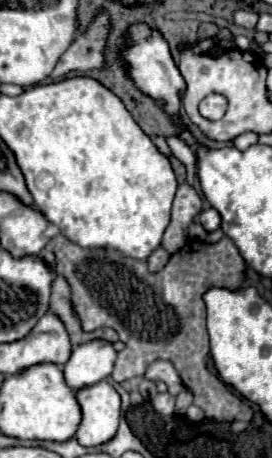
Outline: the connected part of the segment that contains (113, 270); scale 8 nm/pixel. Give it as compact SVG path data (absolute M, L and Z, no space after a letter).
M61 234L51 240L51 246L57 260L55 270L71 286L71 302L81 320L81 328L85 332L103 326L113 328L125 344L121 362L117 362L111 374L115 382L143 378L151 362L169 360L175 364L183 384L193 392L193 404L207 412L207 418L217 422L251 420L251 404L245 402L245 408L241 408L243 400L205 366L209 336L203 294L209 288L239 290L245 282L245 260L227 236L217 244L193 242L193 252L185 246L159 274L151 274L143 260L127 258L117 250L83 250Z

